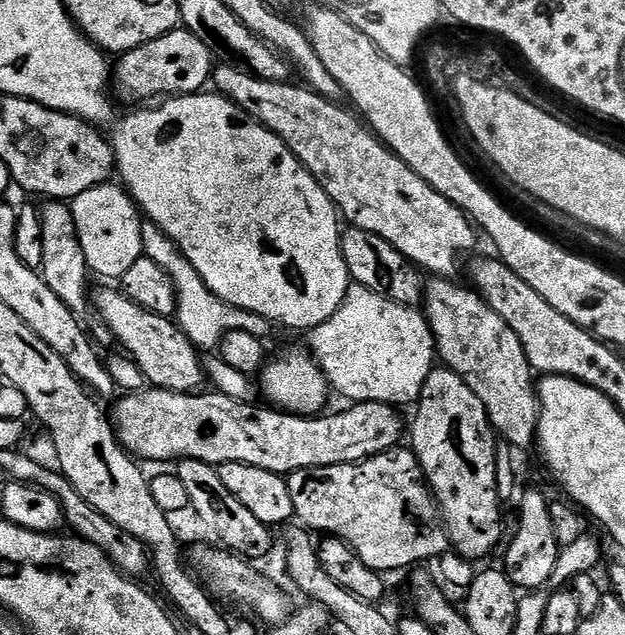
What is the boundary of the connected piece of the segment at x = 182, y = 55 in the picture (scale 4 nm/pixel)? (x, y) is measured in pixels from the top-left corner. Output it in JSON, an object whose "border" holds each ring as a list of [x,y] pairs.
{"border":[[[179,26],[173,32],[164,34],[147,44],[141,44],[132,49],[131,52],[123,52],[117,57],[116,63],[112,68],[112,84],[126,100],[142,100],[138,102],[150,102],[153,96],[157,98],[173,98],[175,96],[188,96],[197,94],[207,87],[212,80],[212,49],[196,34],[187,32],[185,28]]]}

